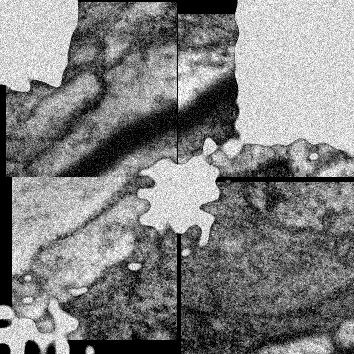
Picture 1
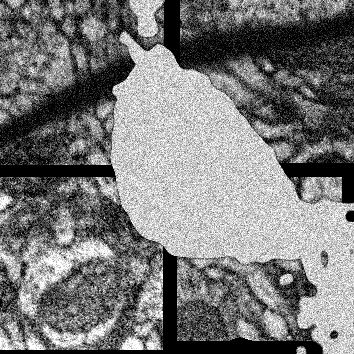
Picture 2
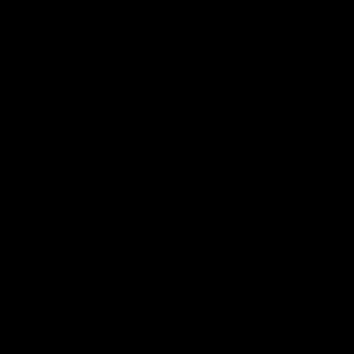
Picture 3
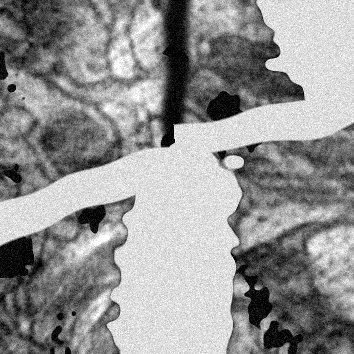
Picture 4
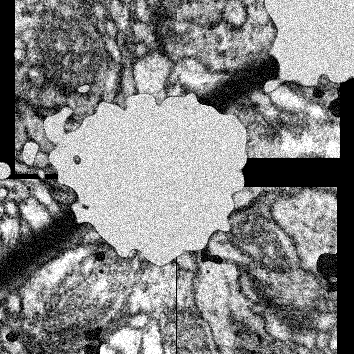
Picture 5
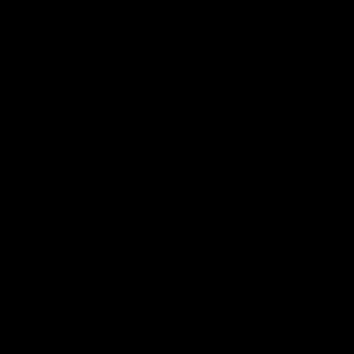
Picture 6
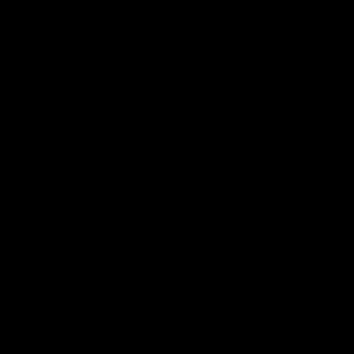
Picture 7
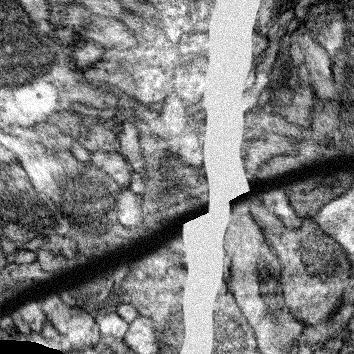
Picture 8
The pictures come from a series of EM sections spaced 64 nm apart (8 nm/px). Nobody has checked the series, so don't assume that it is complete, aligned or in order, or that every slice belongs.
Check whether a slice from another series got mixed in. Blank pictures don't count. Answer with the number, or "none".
1

